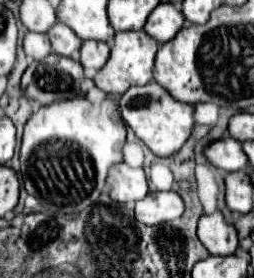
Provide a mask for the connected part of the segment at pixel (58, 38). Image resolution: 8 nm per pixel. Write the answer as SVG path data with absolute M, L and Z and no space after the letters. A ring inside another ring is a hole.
M55 23L55 25L47 31L47 37L49 37L49 41L51 41L53 53L63 55L63 57L77 57L81 39L75 37L75 33L73 33L67 25Z

